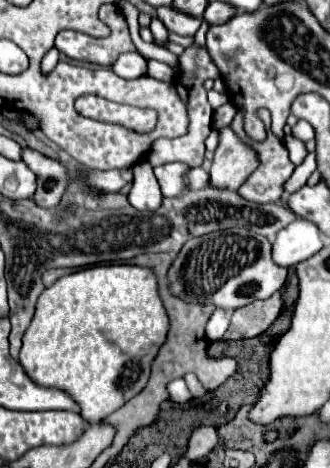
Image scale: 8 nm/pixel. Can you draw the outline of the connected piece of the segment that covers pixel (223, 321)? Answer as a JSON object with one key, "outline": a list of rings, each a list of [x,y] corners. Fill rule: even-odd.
{"outline":[[[217,308],[217,310],[213,312],[213,316],[209,318],[209,322],[207,322],[207,338],[209,338],[211,342],[221,340],[223,334],[225,334],[225,330],[229,328],[229,320],[231,320],[231,312]]]}

